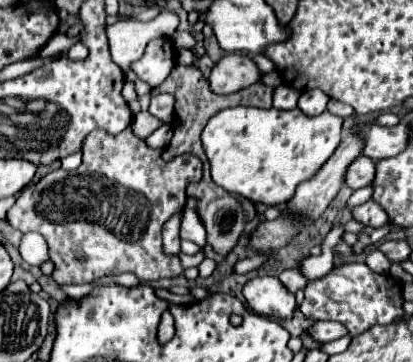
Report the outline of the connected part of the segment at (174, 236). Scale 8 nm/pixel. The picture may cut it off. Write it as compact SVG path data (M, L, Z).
M175 213L165 225L163 225L163 249L171 255L179 253L179 225L181 225L181 213Z

